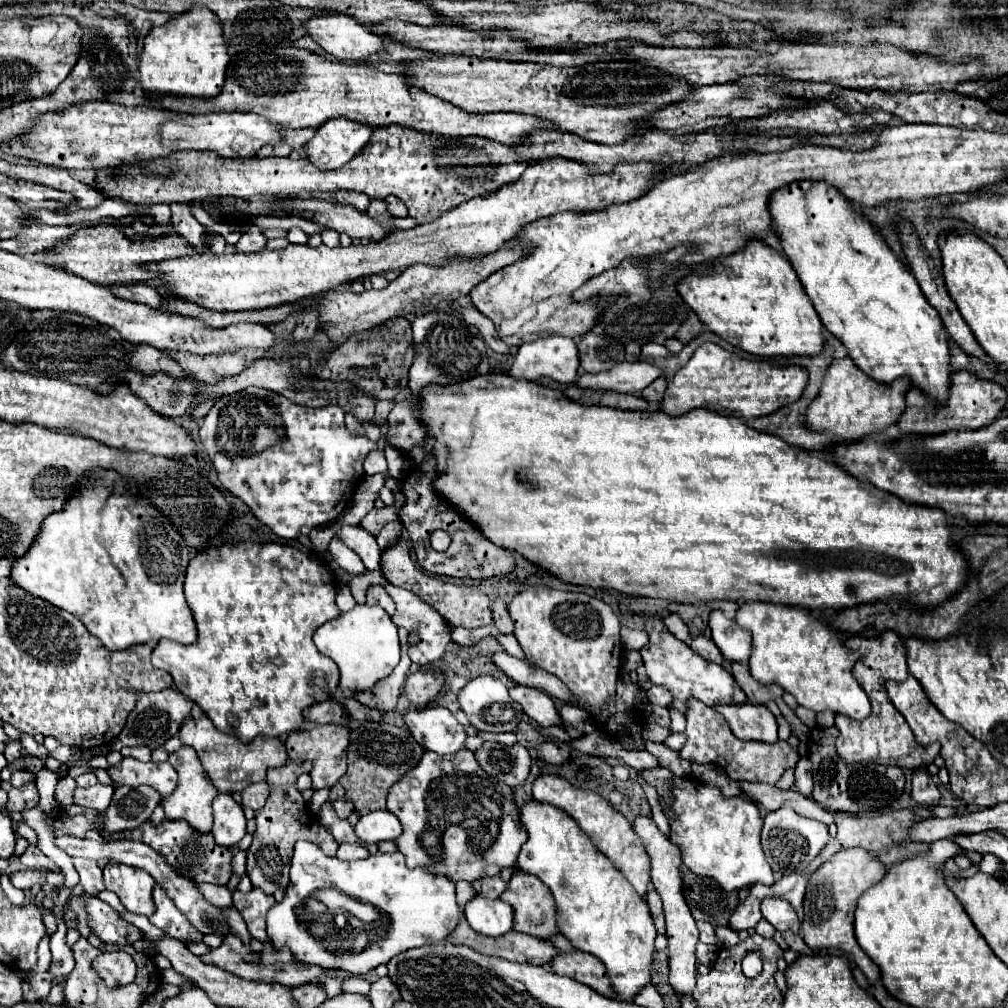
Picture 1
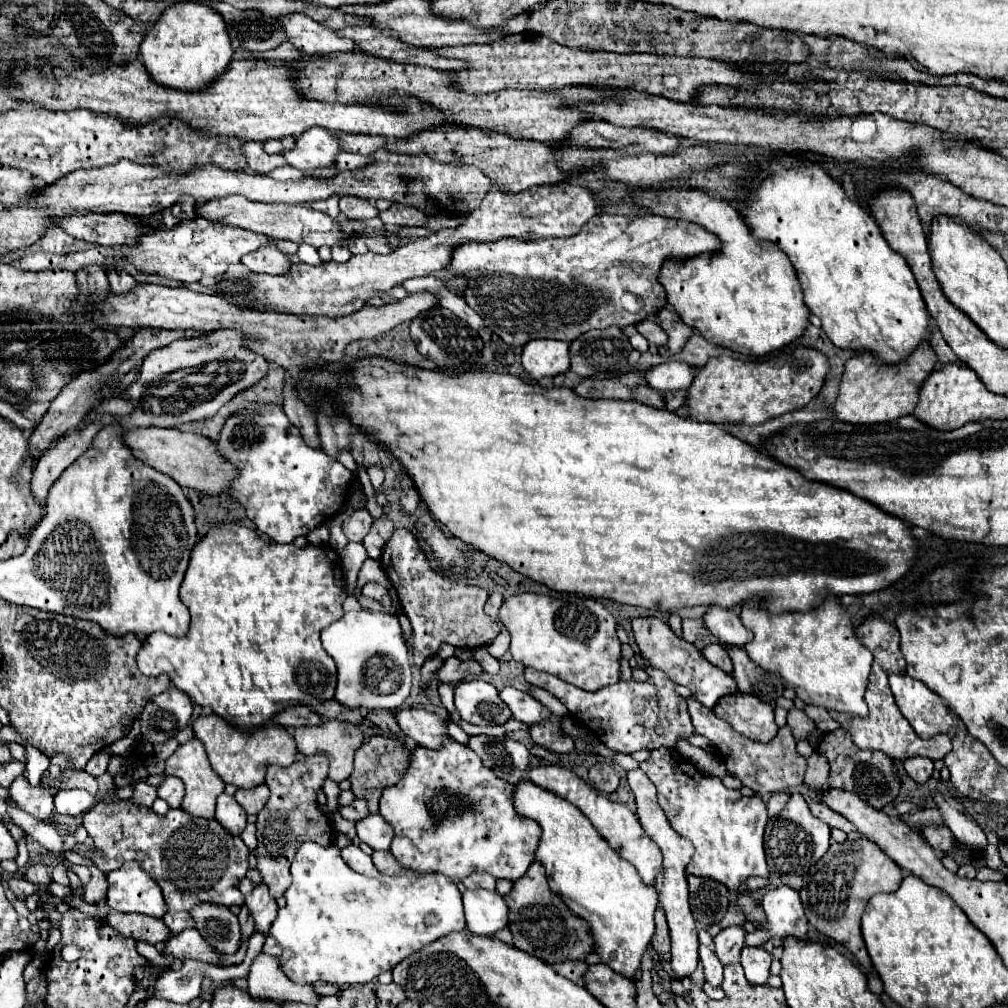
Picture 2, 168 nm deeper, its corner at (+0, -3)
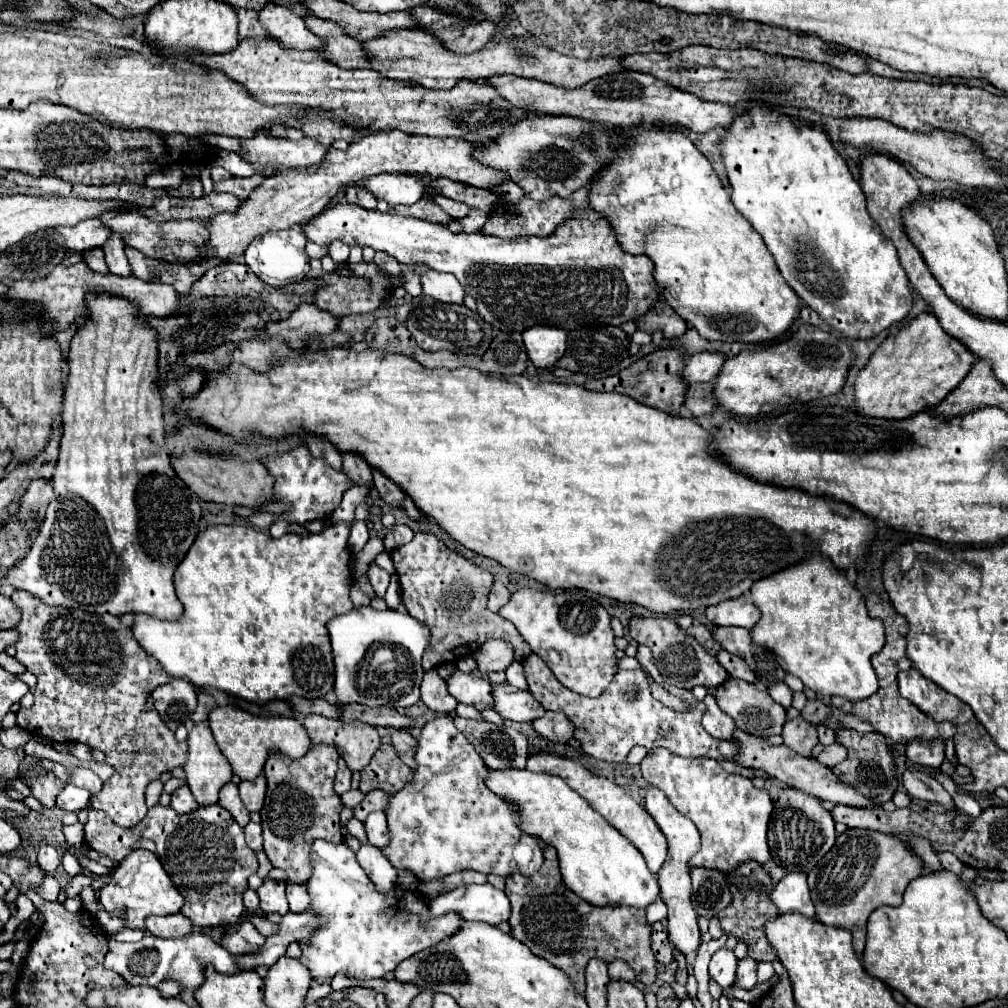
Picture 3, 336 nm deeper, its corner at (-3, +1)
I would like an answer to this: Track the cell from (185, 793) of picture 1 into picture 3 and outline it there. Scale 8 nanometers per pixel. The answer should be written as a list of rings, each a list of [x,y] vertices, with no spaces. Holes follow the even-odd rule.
[[[196,723],[194,729],[188,733],[186,741],[188,741],[188,757],[186,757],[184,765],[182,765],[182,769],[186,773],[186,783],[188,783],[188,787],[190,787],[190,791],[192,791],[198,805],[202,805],[202,807],[214,805],[214,803],[218,803],[218,791],[226,783],[230,783],[230,777],[232,777],[230,763],[220,753],[208,723]]]

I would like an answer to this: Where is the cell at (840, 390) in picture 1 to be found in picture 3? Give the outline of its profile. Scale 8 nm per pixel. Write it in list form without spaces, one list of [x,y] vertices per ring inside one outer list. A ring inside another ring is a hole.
[[[922,313],[898,333],[888,335],[868,363],[858,371],[856,411],[866,417],[906,419],[926,407],[938,405],[968,373],[974,357],[964,345],[940,329],[932,313]]]

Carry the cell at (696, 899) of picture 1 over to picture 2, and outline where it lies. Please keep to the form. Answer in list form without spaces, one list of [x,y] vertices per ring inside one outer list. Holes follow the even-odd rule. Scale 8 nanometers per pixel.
[[[689,875],[687,881],[689,881],[689,903],[695,921],[703,927],[721,923],[729,907],[727,887],[715,879],[705,879],[695,875]]]

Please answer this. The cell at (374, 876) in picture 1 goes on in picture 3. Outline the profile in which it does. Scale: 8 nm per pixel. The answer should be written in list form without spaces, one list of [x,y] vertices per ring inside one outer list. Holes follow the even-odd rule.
[[[316,839],[310,849],[310,861],[312,861],[312,875],[306,883],[308,895],[310,895],[310,913],[320,921],[320,925],[314,929],[314,933],[306,941],[298,941],[302,955],[300,963],[306,965],[312,973],[312,979],[318,983],[330,983],[334,975],[344,973],[350,979],[374,979],[384,977],[388,971],[394,971],[400,961],[406,957],[436,945],[444,937],[450,937],[456,933],[456,929],[462,925],[462,917],[458,913],[444,913],[440,917],[430,915],[430,905],[416,899],[416,907],[402,907],[402,895],[396,893],[392,897],[390,893],[380,893],[376,885],[368,879],[364,869],[356,863],[354,851],[350,851],[346,845],[334,845],[324,839]]]

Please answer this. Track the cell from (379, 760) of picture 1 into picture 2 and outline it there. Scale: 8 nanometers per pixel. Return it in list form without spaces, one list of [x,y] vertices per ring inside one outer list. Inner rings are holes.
[[[377,735],[371,737],[369,741],[365,741],[361,745],[361,749],[357,749],[355,753],[355,769],[351,773],[351,791],[355,793],[357,799],[365,799],[369,803],[369,811],[377,813],[379,811],[379,797],[381,791],[387,785],[395,785],[403,779],[405,769],[407,769],[407,761],[409,761],[409,749],[403,745],[403,741],[399,741],[397,737],[389,737],[389,735]]]

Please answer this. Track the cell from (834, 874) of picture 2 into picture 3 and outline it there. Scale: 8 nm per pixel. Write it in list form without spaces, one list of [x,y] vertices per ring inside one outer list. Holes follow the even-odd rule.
[[[848,829],[842,835],[838,835],[836,845],[808,873],[808,887],[810,887],[812,903],[816,907],[816,919],[824,925],[848,929],[852,933],[852,939],[854,939],[854,951],[858,957],[862,957],[864,941],[866,941],[868,915],[878,905],[900,905],[906,885],[912,879],[916,879],[920,873],[922,873],[922,863],[918,861],[918,857],[912,855],[912,851],[906,849],[906,843],[902,839],[898,839],[894,835],[884,835],[880,831]]]

